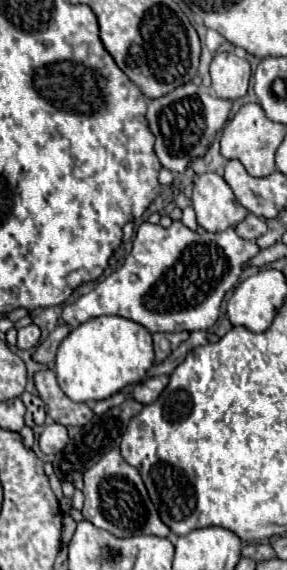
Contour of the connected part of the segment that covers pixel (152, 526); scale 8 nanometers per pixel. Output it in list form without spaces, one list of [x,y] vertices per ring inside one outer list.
[[[117,448],[105,454],[97,464],[93,464],[83,474],[83,482],[85,482],[83,516],[85,520],[93,522],[97,528],[103,528],[119,538],[137,536],[137,534],[155,534],[155,536],[171,534],[171,530],[159,520],[159,514],[147,496],[147,490],[145,490],[145,484],[141,482],[139,472],[123,460]]]

